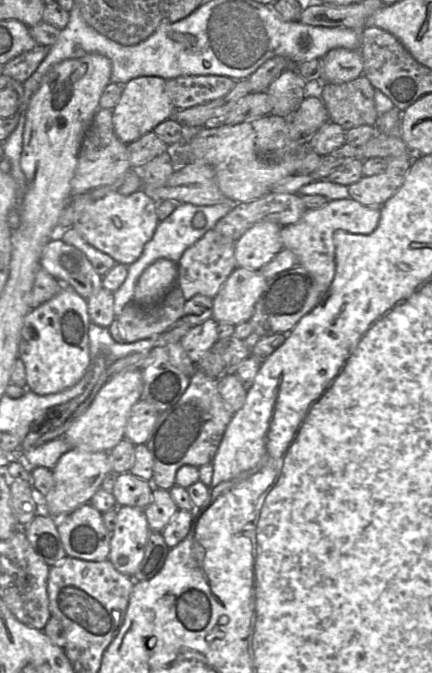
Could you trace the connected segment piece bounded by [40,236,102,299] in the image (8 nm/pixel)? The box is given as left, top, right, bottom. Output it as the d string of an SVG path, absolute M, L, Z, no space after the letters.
M58 236L44 247L40 267L84 299L102 288L102 276L94 270L85 254Z

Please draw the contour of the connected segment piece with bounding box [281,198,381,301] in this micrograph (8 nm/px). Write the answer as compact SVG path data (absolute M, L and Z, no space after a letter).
M352 198L329 200L320 208L306 210L301 219L281 228L283 248L295 253L298 265L304 267L319 286L320 301L329 290L336 273L336 250L334 233L371 234L381 218L381 207L362 205Z

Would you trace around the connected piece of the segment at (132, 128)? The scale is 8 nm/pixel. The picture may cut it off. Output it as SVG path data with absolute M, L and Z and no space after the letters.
M156 76L134 78L123 85L122 94L112 110L114 132L118 139L128 145L170 118L176 110L165 91L166 80Z

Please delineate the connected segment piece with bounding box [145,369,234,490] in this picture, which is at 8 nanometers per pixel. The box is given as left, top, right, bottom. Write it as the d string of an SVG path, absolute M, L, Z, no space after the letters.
M196 369L180 399L159 414L145 444L153 458L151 484L154 488L171 489L176 485L177 470L184 465L201 467L212 463L224 432L234 414L219 393L218 381Z

